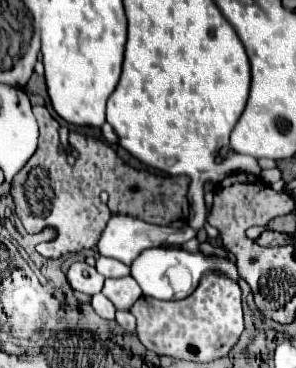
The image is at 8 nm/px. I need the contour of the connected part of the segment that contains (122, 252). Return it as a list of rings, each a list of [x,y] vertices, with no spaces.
[[[112,215],[106,229],[102,231],[100,239],[98,239],[98,253],[104,255],[104,257],[112,257],[112,259],[118,259],[126,265],[130,265],[138,255],[140,251],[148,249],[148,247],[172,247],[172,245],[182,245],[190,239],[196,237],[196,231],[190,227],[190,225],[184,225],[182,229],[176,229],[176,227],[160,227],[160,225],[150,225],[142,219],[136,219],[136,217],[130,217],[130,215]]]

